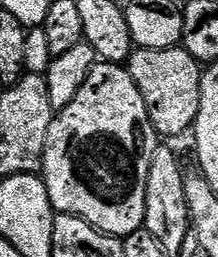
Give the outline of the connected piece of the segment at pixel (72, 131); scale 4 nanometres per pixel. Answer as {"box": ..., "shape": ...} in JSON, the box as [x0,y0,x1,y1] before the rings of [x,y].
{"box":[39,61,159,240],"shape":[[[98,61],[87,80],[83,80],[79,96],[75,96],[67,108],[54,113],[47,132],[39,174],[45,179],[54,211],[75,216],[112,238],[123,240],[142,229],[147,212],[147,172],[151,172],[151,156],[155,156],[158,145],[159,135],[151,124],[151,116],[147,116],[143,92],[139,92],[128,69],[115,62]]]}

